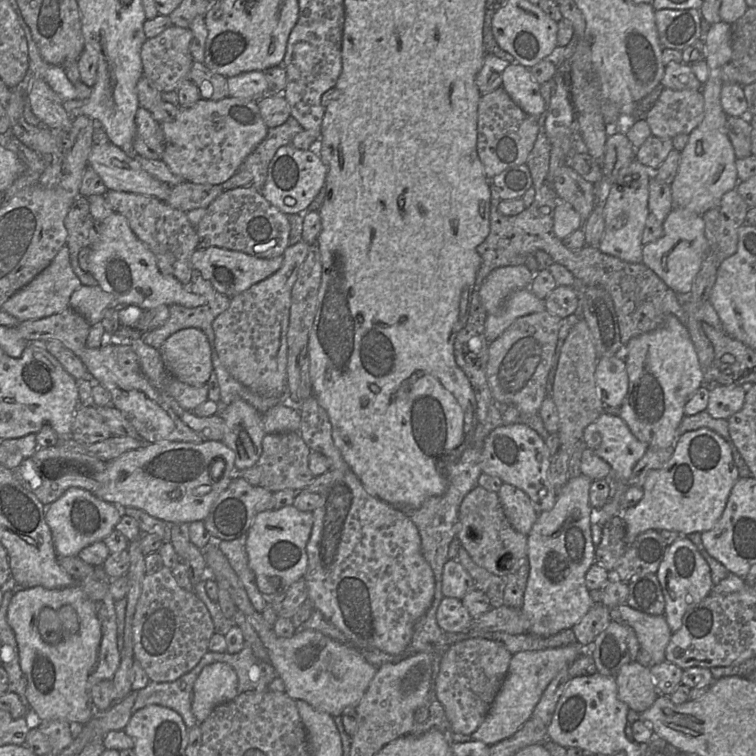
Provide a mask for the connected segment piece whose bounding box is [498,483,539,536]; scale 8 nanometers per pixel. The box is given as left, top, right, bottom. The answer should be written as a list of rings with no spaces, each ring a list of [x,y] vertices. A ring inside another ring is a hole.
[[[507,483],[502,484],[498,496],[511,526],[528,536],[539,517],[529,497],[522,490]]]

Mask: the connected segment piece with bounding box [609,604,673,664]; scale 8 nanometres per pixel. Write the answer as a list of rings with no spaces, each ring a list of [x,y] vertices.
[[[625,605],[609,609],[612,621],[631,627],[640,648],[646,650],[654,664],[665,661],[665,651],[673,632],[664,615],[652,616]]]

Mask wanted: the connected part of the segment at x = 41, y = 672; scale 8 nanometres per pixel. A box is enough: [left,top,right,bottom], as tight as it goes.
[7,567,120,725]

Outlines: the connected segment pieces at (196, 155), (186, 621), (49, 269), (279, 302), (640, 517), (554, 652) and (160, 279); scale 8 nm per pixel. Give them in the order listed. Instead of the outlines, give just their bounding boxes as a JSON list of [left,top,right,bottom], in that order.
[[161,96,268,184],[132,567,215,683],[1,244,81,322],[213,240,310,396],[622,428,740,543],[470,642,587,746],[89,212,206,310]]

